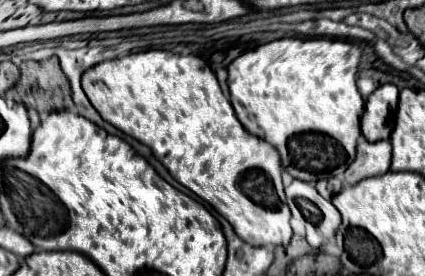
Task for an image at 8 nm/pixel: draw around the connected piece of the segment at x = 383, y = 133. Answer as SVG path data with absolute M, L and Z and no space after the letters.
M383 84L367 100L361 116L361 132L369 142L387 140L393 130L393 118L397 114L397 86Z

